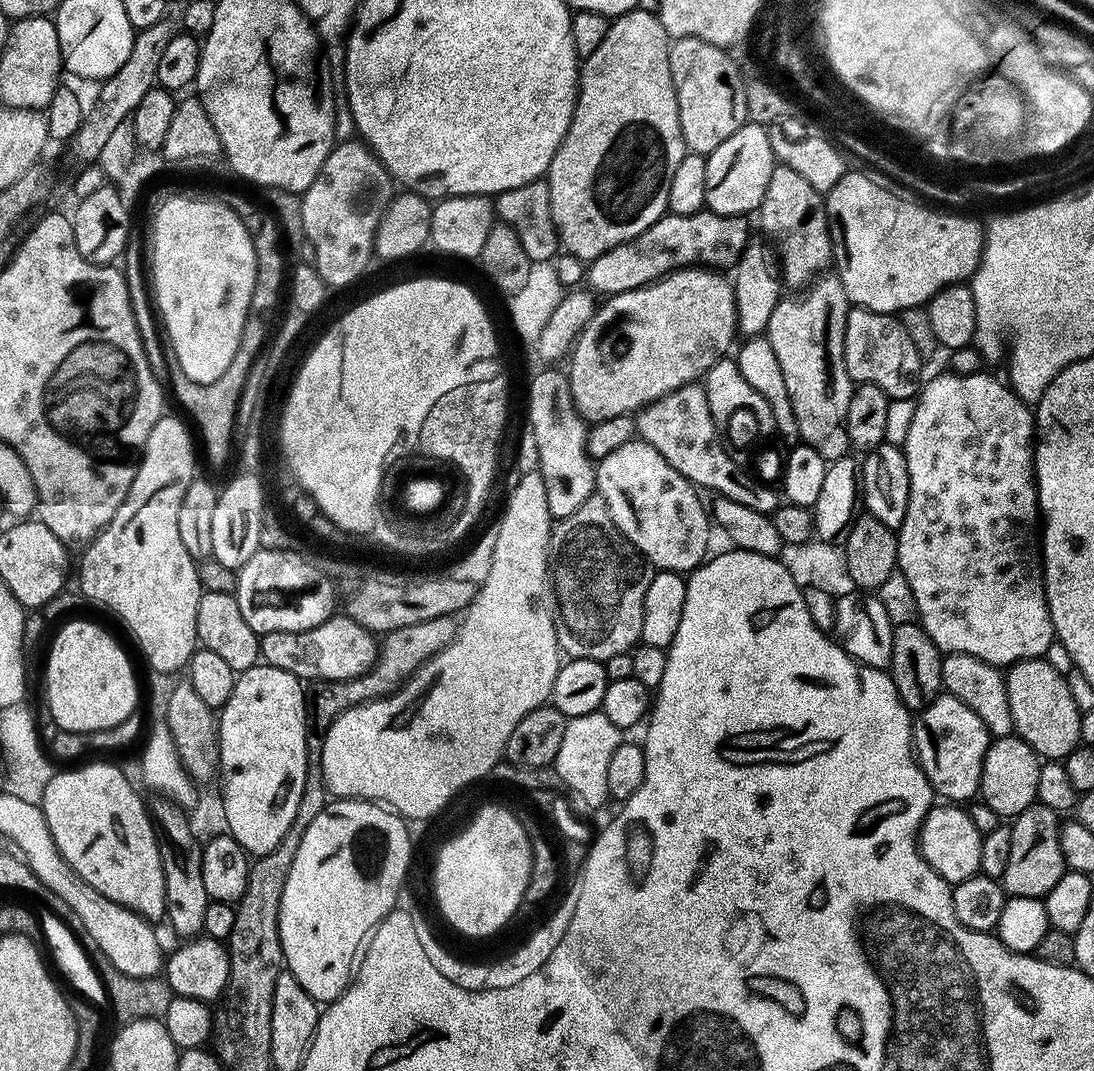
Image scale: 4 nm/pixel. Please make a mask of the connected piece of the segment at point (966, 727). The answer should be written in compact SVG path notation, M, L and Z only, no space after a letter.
M947 694L937 696L919 716L912 729L914 755L925 778L932 783L933 793L937 797L945 796L943 799L948 802L971 801L980 791L982 762L990 743L990 733L982 718L966 702L958 702L958 698Z

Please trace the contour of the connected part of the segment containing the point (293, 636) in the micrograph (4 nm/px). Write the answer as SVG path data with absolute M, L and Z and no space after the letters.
M333 614L305 632L265 632L260 636L263 663L286 670L301 682L353 680L365 676L376 661L377 651L377 637L343 614Z

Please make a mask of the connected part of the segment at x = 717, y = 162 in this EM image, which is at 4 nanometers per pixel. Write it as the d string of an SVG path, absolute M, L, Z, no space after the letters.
M745 122L722 146L706 158L706 198L704 208L719 216L743 216L755 213L770 186L770 176L777 166L765 125Z

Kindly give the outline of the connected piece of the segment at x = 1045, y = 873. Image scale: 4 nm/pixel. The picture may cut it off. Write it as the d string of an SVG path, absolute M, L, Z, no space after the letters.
M1039 802L1031 804L1022 814L1011 821L1010 856L1006 862L1006 870L1002 877L1002 887L1008 896L1025 896L1026 898L1042 898L1066 871L1060 829L1062 820L1058 812L1047 808Z

